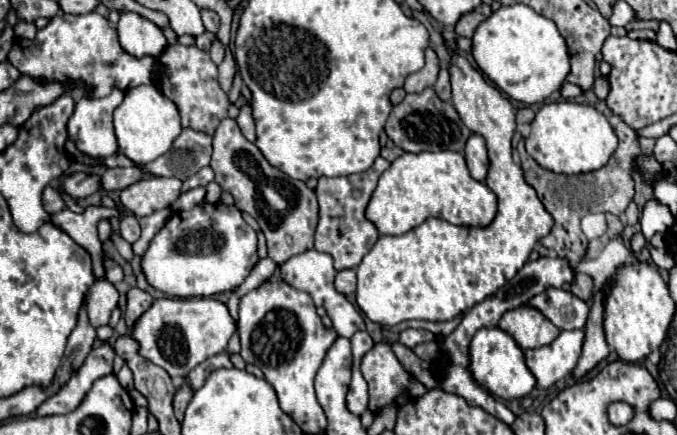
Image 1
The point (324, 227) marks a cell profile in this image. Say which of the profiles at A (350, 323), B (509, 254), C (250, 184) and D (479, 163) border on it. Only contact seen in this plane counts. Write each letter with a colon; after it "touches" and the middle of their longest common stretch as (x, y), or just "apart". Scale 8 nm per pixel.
A: touches (329, 254)
B: touches (367, 253)
C: touches (317, 219)
D: apart

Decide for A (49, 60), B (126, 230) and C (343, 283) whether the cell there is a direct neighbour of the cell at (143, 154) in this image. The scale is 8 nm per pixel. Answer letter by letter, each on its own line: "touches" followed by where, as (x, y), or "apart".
A: touches (139, 85)
B: apart
C: apart

